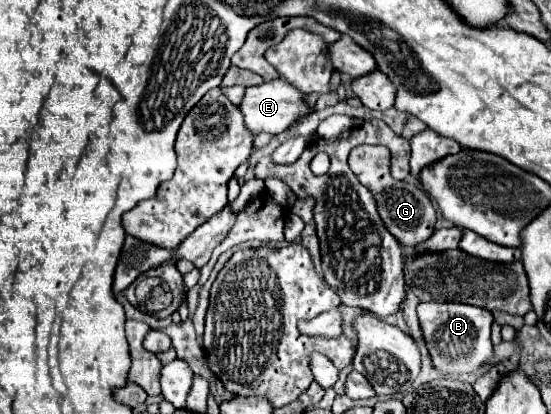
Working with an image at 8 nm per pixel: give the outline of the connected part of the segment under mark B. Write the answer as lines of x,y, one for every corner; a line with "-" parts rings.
421,302
417,306
417,316
423,330
425,346
429,350
433,368
437,372
441,374
477,372
493,356
493,344
491,344
493,316
489,310
455,302
445,302
445,304

